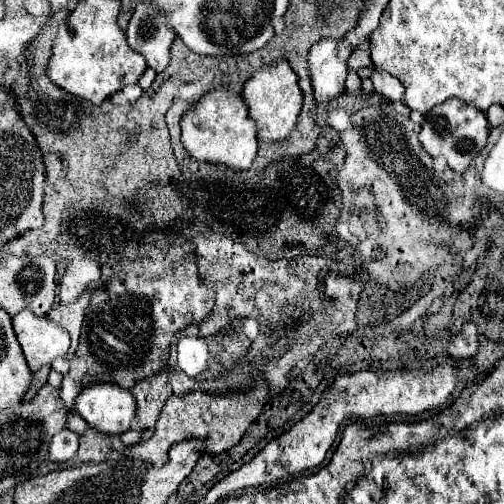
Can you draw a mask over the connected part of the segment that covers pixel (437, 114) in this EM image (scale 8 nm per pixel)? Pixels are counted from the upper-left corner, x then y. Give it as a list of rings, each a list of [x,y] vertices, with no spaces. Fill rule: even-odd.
[[[452,97],[452,99],[444,101],[442,105],[438,105],[436,109],[432,109],[432,113],[428,113],[424,117],[418,139],[420,139],[422,149],[426,149],[426,153],[430,153],[430,157],[434,157],[434,159],[442,157],[446,161],[446,165],[450,165],[450,169],[454,169],[456,173],[464,173],[468,169],[470,161],[486,145],[488,133],[490,133],[490,127],[488,127],[486,115],[482,111],[478,111],[476,107],[464,105],[462,101]]]

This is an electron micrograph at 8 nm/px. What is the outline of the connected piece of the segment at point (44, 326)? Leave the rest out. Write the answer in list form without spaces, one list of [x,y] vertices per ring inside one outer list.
[[[30,309],[14,315],[12,325],[32,371],[38,371],[42,365],[50,365],[56,357],[64,357],[70,349],[66,329],[46,317],[36,317]]]

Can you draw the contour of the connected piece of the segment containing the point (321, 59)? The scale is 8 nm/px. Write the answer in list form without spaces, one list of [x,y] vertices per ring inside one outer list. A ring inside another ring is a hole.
[[[322,39],[310,49],[308,63],[316,103],[330,101],[344,91],[350,53],[352,47],[346,39]]]

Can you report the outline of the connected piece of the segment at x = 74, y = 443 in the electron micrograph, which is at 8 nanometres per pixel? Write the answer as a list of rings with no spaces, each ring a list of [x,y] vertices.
[[[62,429],[58,437],[50,443],[50,461],[52,463],[66,463],[70,461],[78,451],[78,435],[70,429]]]

